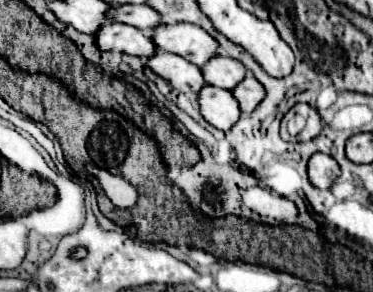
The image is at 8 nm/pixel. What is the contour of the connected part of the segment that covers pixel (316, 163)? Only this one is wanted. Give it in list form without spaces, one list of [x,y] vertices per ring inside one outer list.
[[[315,153],[309,159],[309,181],[319,187],[319,189],[331,189],[331,185],[335,183],[335,177],[341,175],[339,163],[325,155],[325,153]]]

